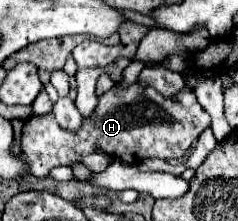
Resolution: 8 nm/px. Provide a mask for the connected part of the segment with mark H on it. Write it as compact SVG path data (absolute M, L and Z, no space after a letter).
M187 88L181 90L177 94L177 98L173 98L173 100L163 98L159 92L145 92L145 98L141 100L141 104L111 104L111 92L101 94L97 100L99 100L99 104L97 104L95 112L89 118L83 118L83 126L77 132L63 130L55 122L55 116L51 112L43 114L43 116L31 116L25 122L21 146L23 146L23 156L31 166L31 174L35 174L37 178L45 178L51 168L75 166L81 162L83 156L93 154L97 150L111 154L111 156L115 156L127 164L139 164L141 160L147 160L147 158L161 158L161 160L183 158L185 152L189 150L189 146L193 144L193 140L197 140L199 134L211 126L211 116L199 106L195 94Z

